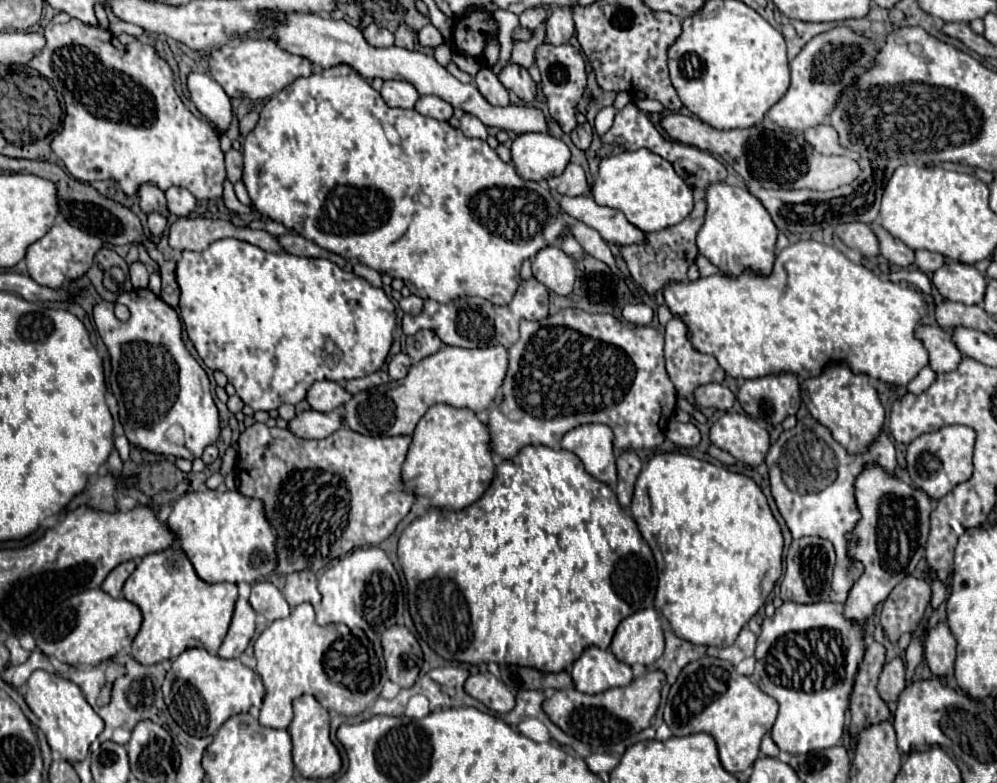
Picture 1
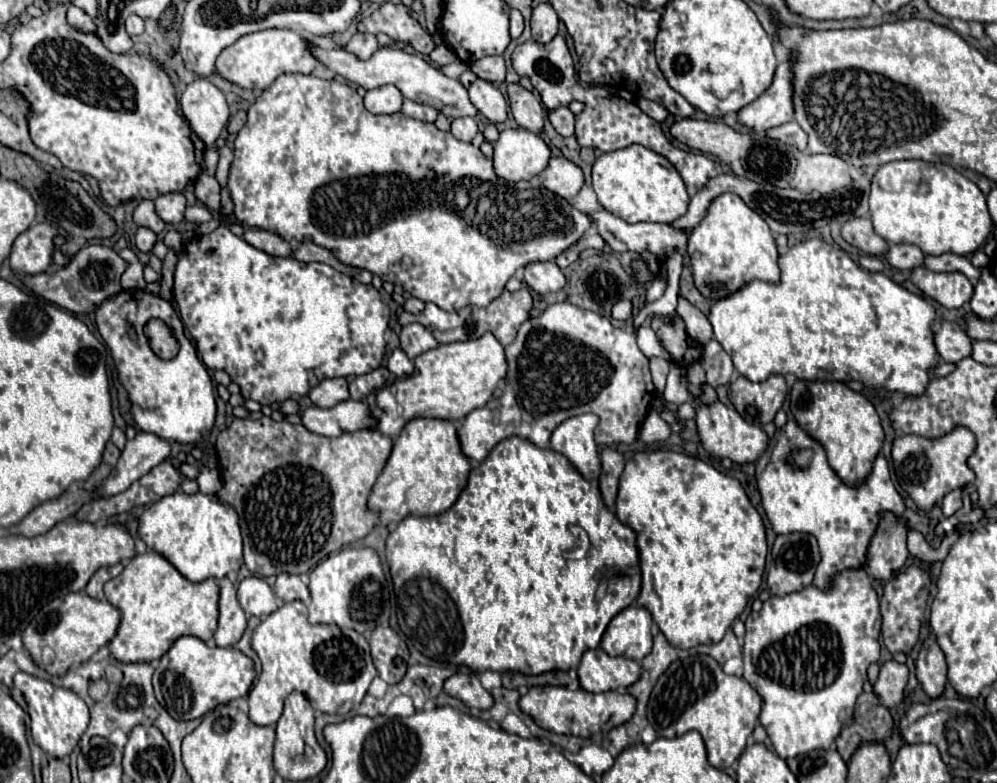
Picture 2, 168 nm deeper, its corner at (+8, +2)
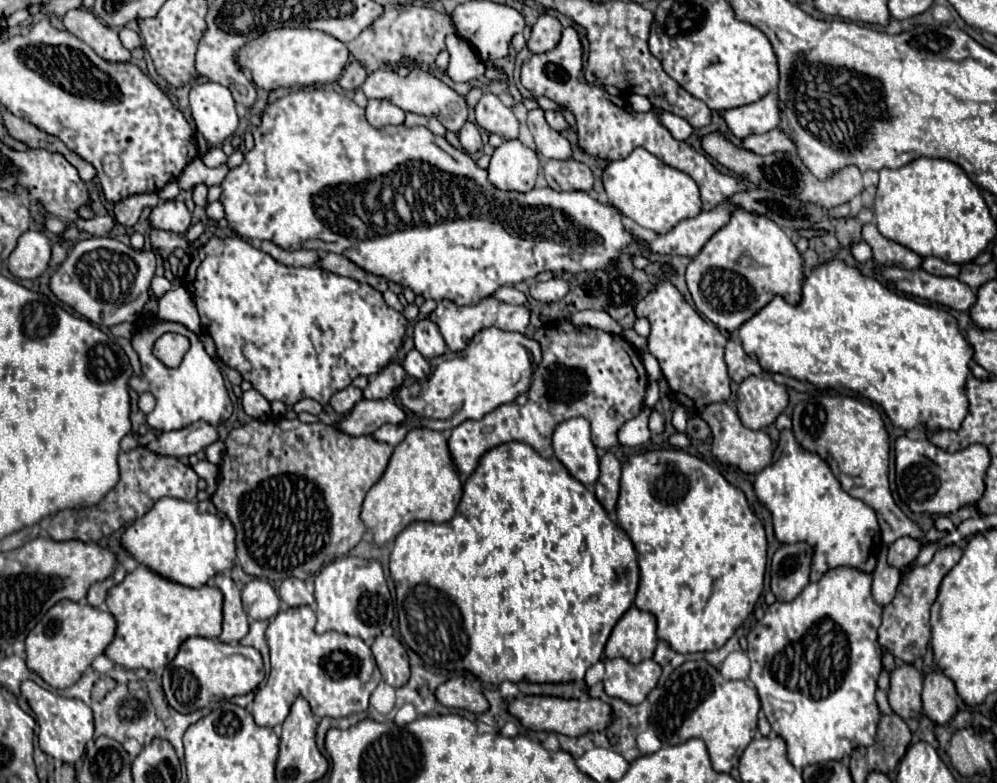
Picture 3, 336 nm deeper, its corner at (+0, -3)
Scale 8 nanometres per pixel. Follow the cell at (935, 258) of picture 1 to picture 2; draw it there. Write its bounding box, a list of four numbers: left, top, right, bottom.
[925,253,981,281]

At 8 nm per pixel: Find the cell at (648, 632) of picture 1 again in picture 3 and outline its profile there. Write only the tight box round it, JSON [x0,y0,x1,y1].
[605,606,657,664]

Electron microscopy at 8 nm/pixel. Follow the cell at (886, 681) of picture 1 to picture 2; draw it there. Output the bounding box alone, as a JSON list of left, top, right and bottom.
[873,659,909,709]

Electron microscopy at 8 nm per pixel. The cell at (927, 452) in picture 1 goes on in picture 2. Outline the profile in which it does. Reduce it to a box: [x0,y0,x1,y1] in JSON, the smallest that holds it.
[893,427,975,511]

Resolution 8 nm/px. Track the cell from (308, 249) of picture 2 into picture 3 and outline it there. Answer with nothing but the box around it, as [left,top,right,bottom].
[319,254,387,292]

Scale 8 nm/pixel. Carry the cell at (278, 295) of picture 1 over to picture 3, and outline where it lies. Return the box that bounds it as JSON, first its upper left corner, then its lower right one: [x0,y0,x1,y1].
[183,236,407,406]

